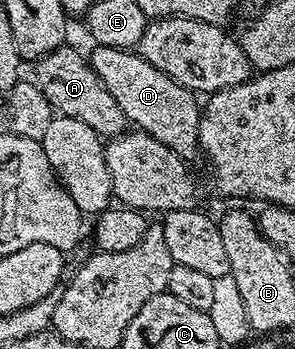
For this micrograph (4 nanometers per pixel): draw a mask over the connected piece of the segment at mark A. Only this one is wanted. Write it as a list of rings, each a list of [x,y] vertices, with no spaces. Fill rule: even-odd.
[[[71,44],[59,46],[38,59],[34,66],[33,81],[45,96],[45,100],[49,100],[56,115],[81,120],[81,124],[89,124],[89,128],[100,132],[123,132],[128,129],[127,117],[123,115],[121,108],[117,108],[117,100],[109,92],[109,88],[101,84],[90,61],[84,55],[82,58]]]

